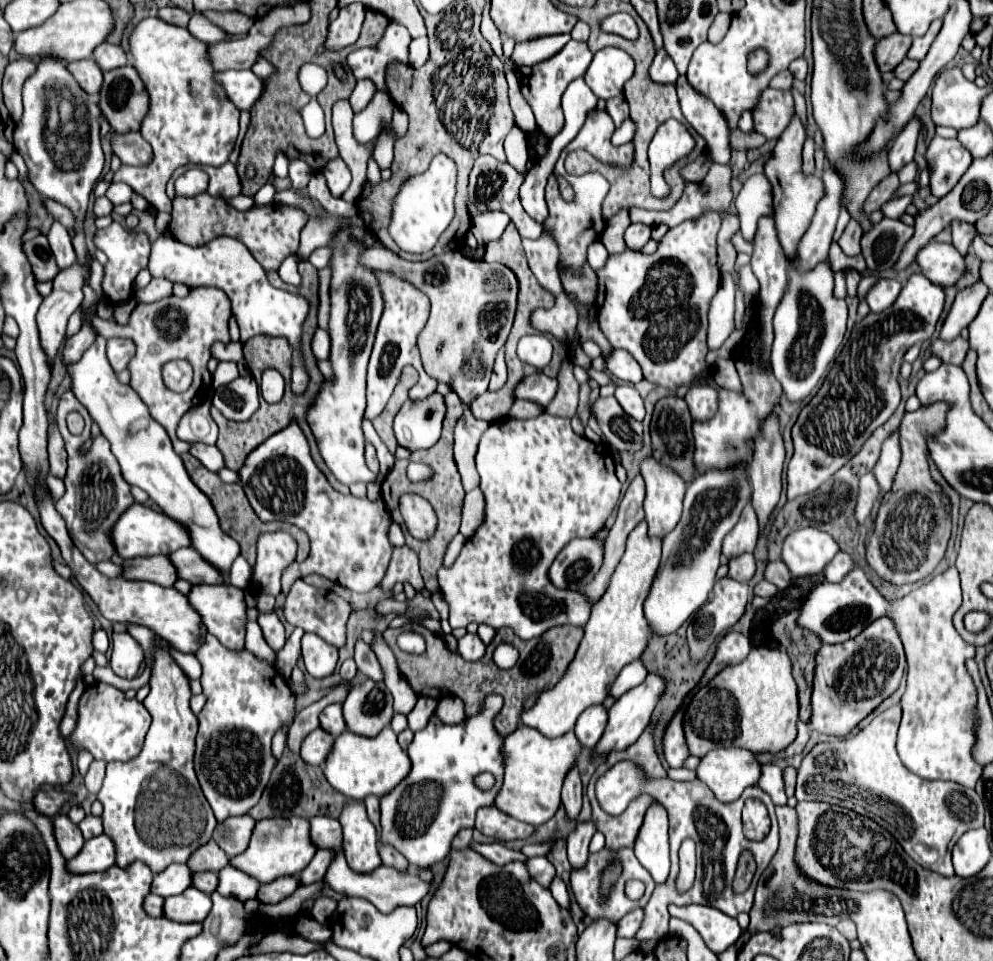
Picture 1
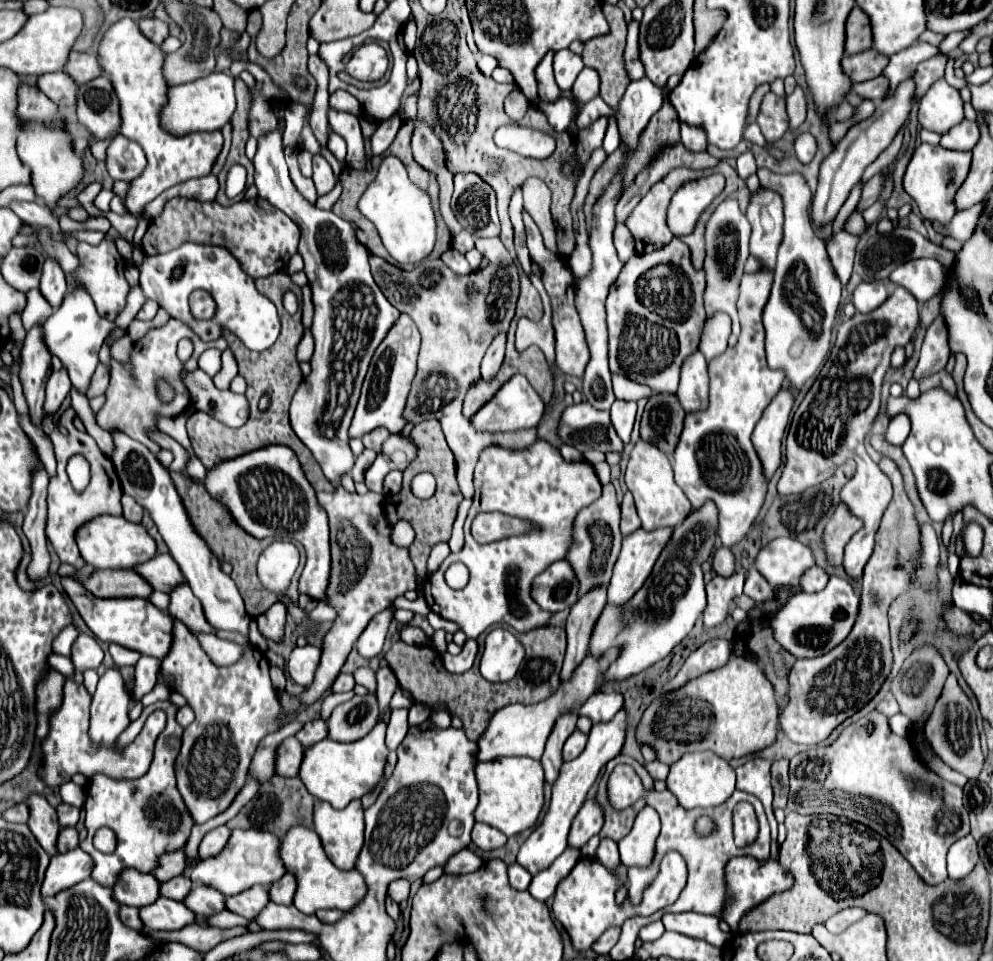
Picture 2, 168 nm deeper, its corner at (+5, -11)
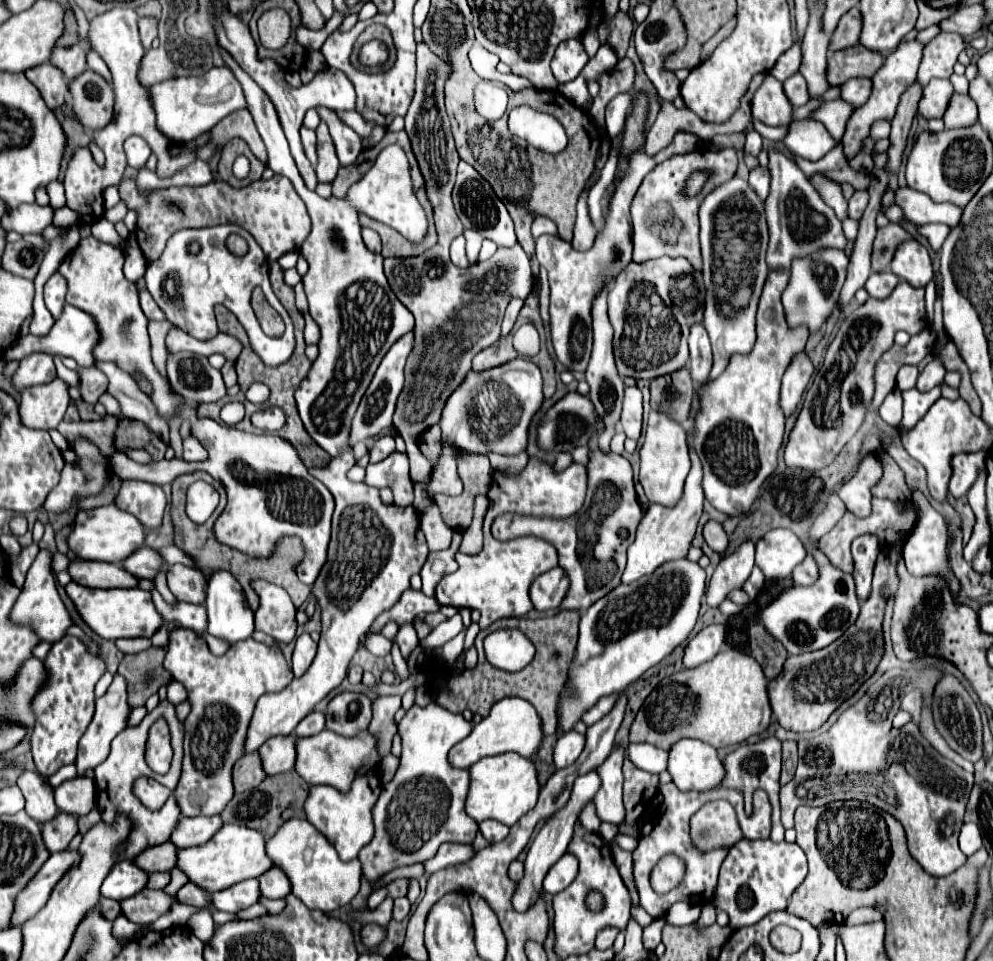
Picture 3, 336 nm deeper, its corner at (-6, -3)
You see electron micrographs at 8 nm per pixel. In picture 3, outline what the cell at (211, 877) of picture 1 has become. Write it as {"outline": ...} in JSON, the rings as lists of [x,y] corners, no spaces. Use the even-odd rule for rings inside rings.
{"outline":[[[155,872],[155,874],[151,874],[151,878],[149,878],[149,888],[163,890],[163,888],[169,884],[169,880],[171,880],[169,872]]]}

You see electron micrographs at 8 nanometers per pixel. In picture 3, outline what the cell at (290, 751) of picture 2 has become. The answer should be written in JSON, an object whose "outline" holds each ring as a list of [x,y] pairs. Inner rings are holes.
{"outline":[[[287,734],[287,736],[277,736],[267,740],[261,748],[261,760],[263,760],[263,770],[271,776],[271,774],[281,774],[281,772],[289,772],[295,768],[295,734]]]}

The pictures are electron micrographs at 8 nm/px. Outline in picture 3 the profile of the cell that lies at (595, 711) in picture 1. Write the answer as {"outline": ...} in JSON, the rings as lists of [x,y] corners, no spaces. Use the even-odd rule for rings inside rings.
{"outline":[[[575,730],[563,734],[563,738],[559,738],[555,746],[555,754],[553,754],[555,766],[557,768],[571,766],[579,758],[579,752],[583,752],[583,744],[585,744],[585,734],[579,734]]]}

